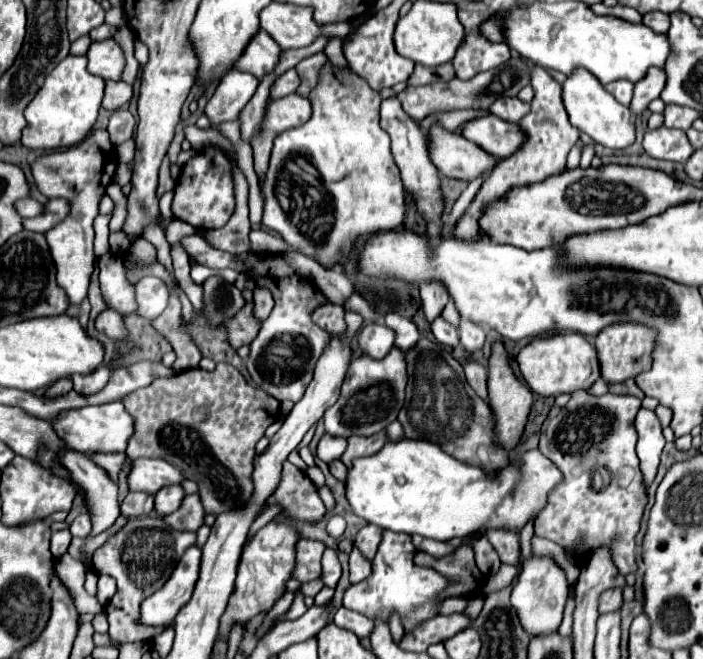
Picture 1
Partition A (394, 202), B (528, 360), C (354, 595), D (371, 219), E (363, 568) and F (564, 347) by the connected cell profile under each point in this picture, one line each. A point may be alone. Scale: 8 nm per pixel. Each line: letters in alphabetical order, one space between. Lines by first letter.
A D
B F
C
E

